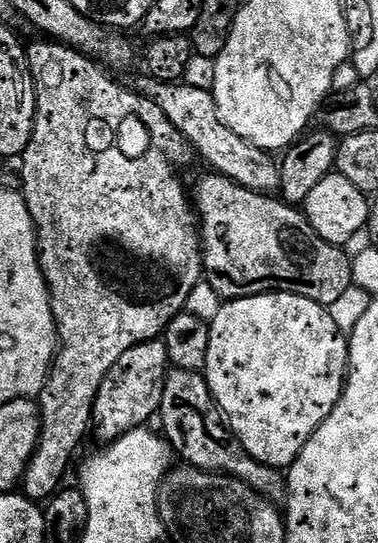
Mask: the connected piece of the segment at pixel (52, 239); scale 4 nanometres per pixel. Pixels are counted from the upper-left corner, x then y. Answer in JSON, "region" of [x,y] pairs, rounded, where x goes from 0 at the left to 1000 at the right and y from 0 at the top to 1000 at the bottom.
{"region":[[[79,79],[71,88],[98,201],[82,262],[50,289],[53,344],[87,418],[98,424],[98,470],[108,475],[108,503],[130,527],[130,554],[156,621],[146,676],[132,683],[103,731],[108,803],[61,878],[63,912],[90,924],[127,923],[164,897],[161,882],[214,808],[241,796],[246,742],[294,674],[304,674],[347,637],[418,624],[437,602],[497,562],[489,558],[500,543],[537,516],[537,488],[519,457],[526,442],[513,414],[508,420],[489,400],[479,339],[444,302],[447,287],[434,271],[423,263],[399,269],[394,287],[373,298],[278,298],[288,291],[251,291],[251,258],[272,250],[262,258],[262,280],[283,276],[278,262],[294,262],[294,243],[246,243],[251,236],[304,239],[315,236],[304,228],[357,217],[378,236],[399,236],[399,254],[437,262],[444,250],[460,249],[455,225],[402,180],[360,177],[317,162],[254,109],[185,88],[180,81],[116,79]]]}

